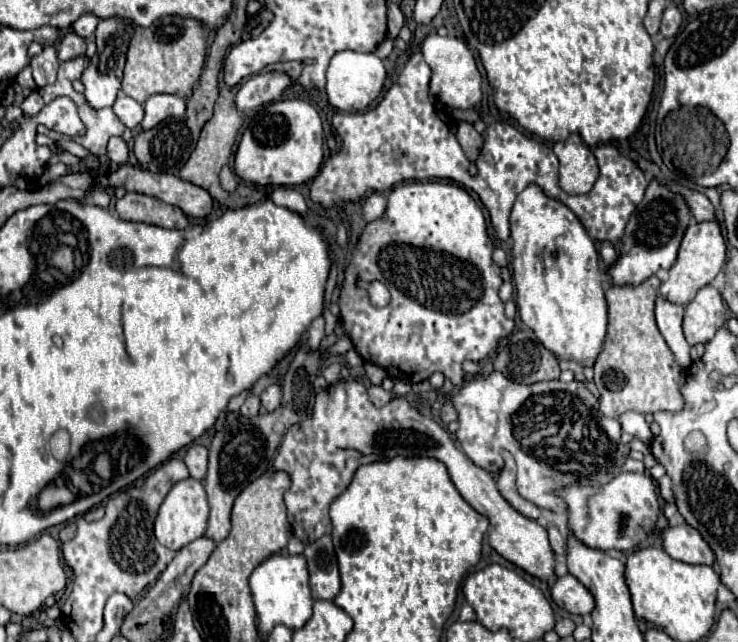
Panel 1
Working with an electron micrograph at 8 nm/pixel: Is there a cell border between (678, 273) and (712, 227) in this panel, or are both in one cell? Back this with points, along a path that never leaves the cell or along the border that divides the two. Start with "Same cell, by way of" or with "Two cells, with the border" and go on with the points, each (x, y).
Same cell, by way of (689, 261), (702, 235)

